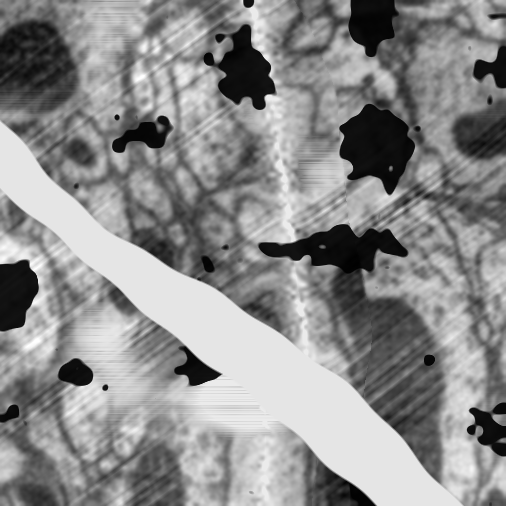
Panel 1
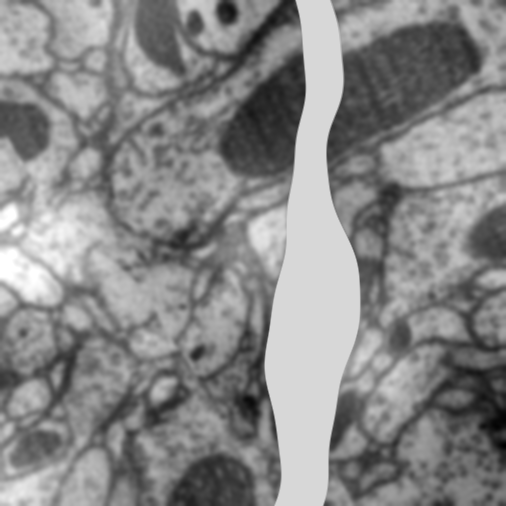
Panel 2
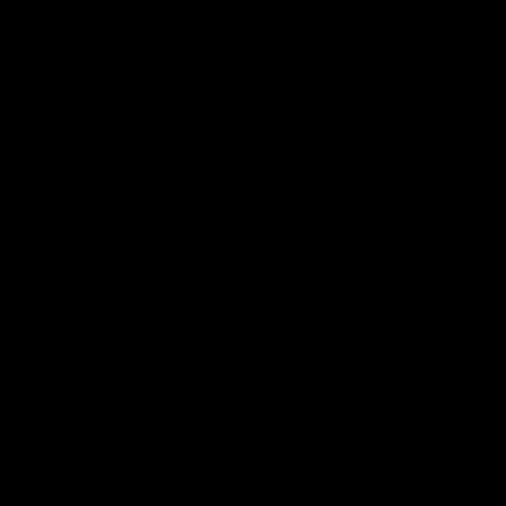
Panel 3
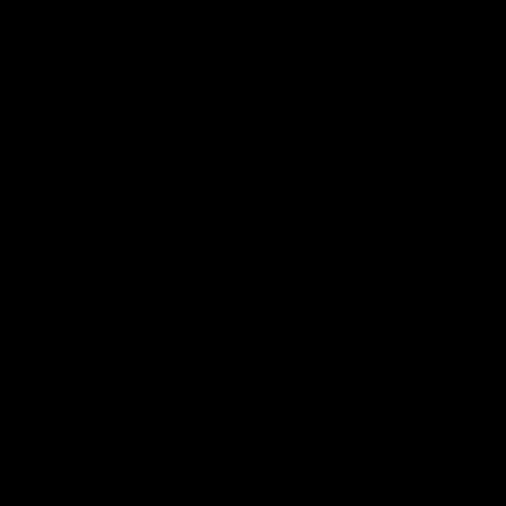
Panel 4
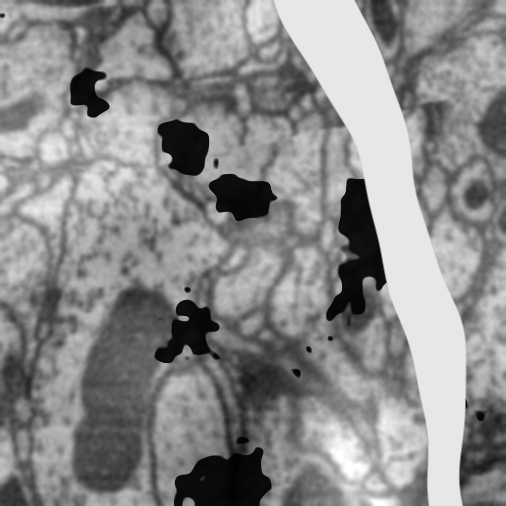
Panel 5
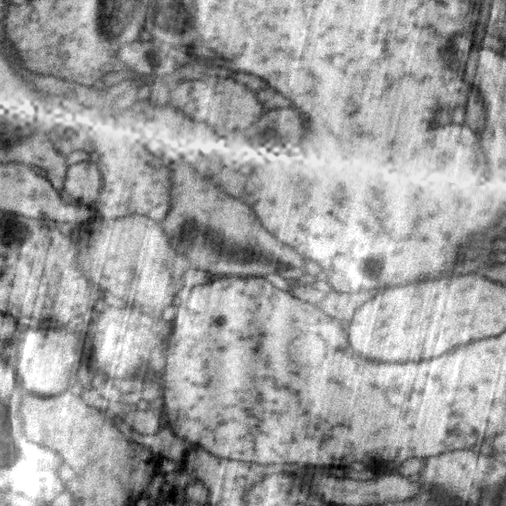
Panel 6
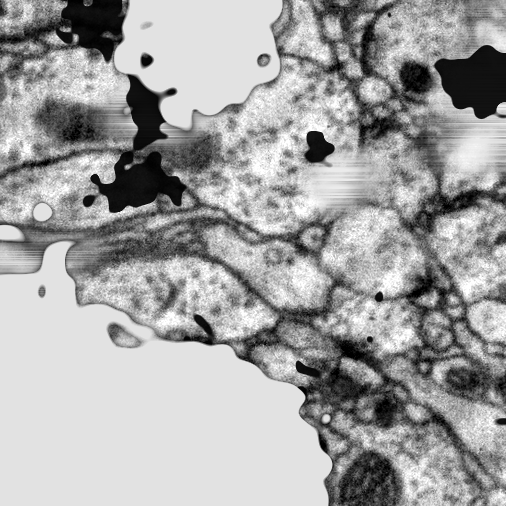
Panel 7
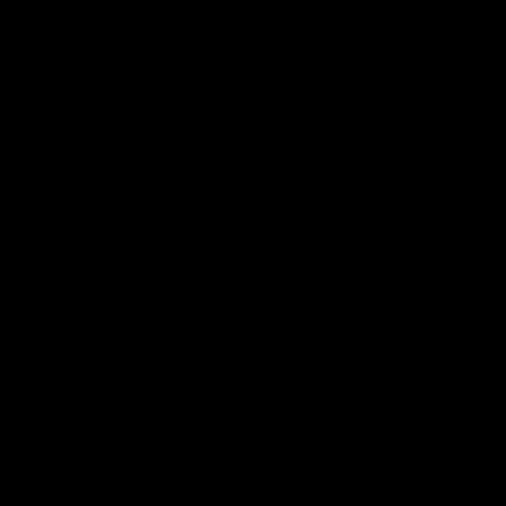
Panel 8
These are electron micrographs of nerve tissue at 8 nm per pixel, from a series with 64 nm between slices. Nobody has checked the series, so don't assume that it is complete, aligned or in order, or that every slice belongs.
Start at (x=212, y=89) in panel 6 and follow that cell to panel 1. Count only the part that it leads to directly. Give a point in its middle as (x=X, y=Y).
(x=98, y=213)

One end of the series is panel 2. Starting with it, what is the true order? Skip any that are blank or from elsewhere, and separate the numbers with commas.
2, 1, 5, 7, 6

